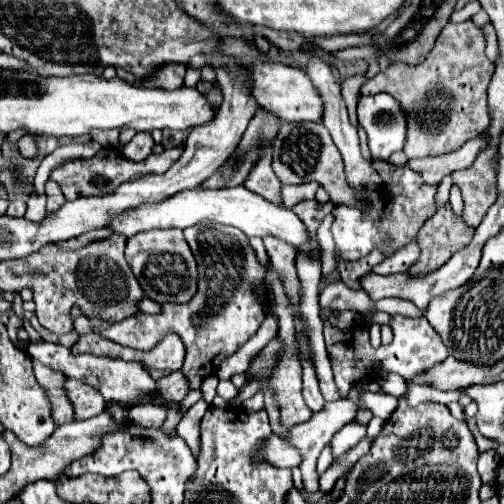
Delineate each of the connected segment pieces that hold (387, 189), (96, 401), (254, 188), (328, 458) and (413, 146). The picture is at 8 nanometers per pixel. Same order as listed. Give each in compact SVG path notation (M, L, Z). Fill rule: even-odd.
M311 52L305 74L309 76L309 80L313 82L317 92L321 92L321 100L325 104L325 116L321 118L321 122L331 132L333 142L337 144L337 148L343 156L347 180L353 188L359 188L361 196L369 202L369 210L365 210L365 212L343 206L343 204L335 206L335 222L331 226L335 250L339 252L339 258L343 262L351 262L351 260L359 260L359 258L367 256L375 246L383 246L383 242L387 238L391 238L393 242L385 250L389 254L393 254L395 250L405 246L409 240L413 240L417 236L419 228L423 226L423 222L433 216L433 212L435 212L433 202L435 202L437 186L425 184L421 180L421 176L407 166L393 166L393 164L379 162L379 160L371 160L371 162L363 160L363 156L359 152L357 128L353 128L347 118L347 108L341 98L341 86L335 82L331 68L317 54Z
M67 380L65 384L67 396L75 408L75 420L87 420L97 414L101 414L107 406L103 396L89 384L83 384L79 380Z
M265 144L261 160L257 160L257 164L253 164L247 180L245 180L245 188L249 188L255 194L261 194L265 200L274 203L280 207L284 207L281 199L281 182L277 180L271 164L269 164L269 144Z
M327 445L321 452L321 457L317 461L317 474L321 475L332 464L333 456L330 445Z
M471 20L461 24L447 24L433 46L433 52L415 66L409 64L391 64L389 68L381 70L377 76L367 80L361 86L361 94L377 94L389 92L401 102L401 108L407 114L407 142L405 142L405 156L407 158L423 158L423 156L437 156L451 150L461 148L469 138L475 138L489 126L489 110L487 110L487 86L493 76L493 62L485 56L485 36L481 28L477 28Z

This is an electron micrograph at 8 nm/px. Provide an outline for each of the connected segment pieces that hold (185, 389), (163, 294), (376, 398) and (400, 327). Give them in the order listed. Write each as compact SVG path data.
M181 370L157 380L157 398L161 402L171 402L171 400L181 402L187 394L189 394L189 384Z
M169 228L167 232L163 230L151 230L151 232L139 232L131 238L127 238L127 248L125 248L125 258L133 270L133 274L137 276L137 282L141 284L145 296L149 296L151 300L165 304L165 302L189 302L197 290L197 264L195 258L191 254L191 248L187 244L187 240L183 238L183 230L177 228Z
M363 394L363 406L369 408L373 414L381 414L381 418L389 418L391 412L397 408L397 398L389 394Z
M321 308L323 316L323 326L325 326L325 344L327 352L333 364L333 374L335 374L335 384L343 386L343 398L347 398L347 392L367 374L369 368L375 368L375 374L387 374L395 372L403 376L405 380L413 380L413 376L419 376L421 372L429 372L429 368L441 364L449 356L449 350L445 344L441 344L441 336L433 332L433 326L425 318L407 318L407 316L392 316L390 326L393 331L393 340L389 346L379 346L373 348L369 342L369 330L361 326L351 326L347 330L341 330L331 324L331 308Z

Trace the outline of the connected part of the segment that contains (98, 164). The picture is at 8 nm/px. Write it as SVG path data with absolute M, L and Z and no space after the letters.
M165 148L161 154L151 154L141 162L131 162L131 160L125 160L121 154L117 154L117 150L113 150L113 154L107 154L107 156L101 150L91 160L73 160L73 162L59 166L57 170L51 172L51 180L55 180L61 186L65 198L107 196L109 192L117 190L123 182L137 180L137 178L147 176L147 174L163 174L175 160L179 160L181 152L183 152L183 148Z

